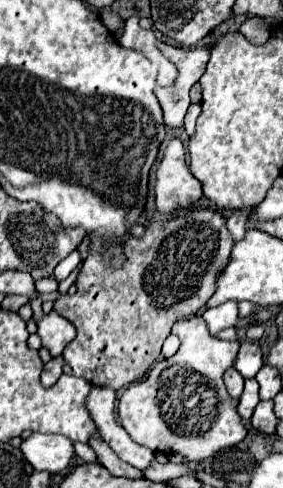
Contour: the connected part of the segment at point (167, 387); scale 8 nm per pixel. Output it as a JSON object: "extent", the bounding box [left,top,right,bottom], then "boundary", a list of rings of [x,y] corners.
{"extent":[117,315,247,461],"boundary":[[[199,315],[177,321],[173,325],[173,333],[181,339],[179,351],[173,357],[159,361],[143,381],[127,387],[117,409],[119,421],[135,443],[149,447],[153,453],[165,453],[165,455],[179,453],[187,461],[205,461],[213,457],[217,451],[241,443],[247,435],[247,427],[243,425],[243,419],[237,413],[237,401],[229,397],[223,383],[223,373],[229,367],[233,367],[237,359],[239,343],[211,337],[207,333],[205,321]]]}

